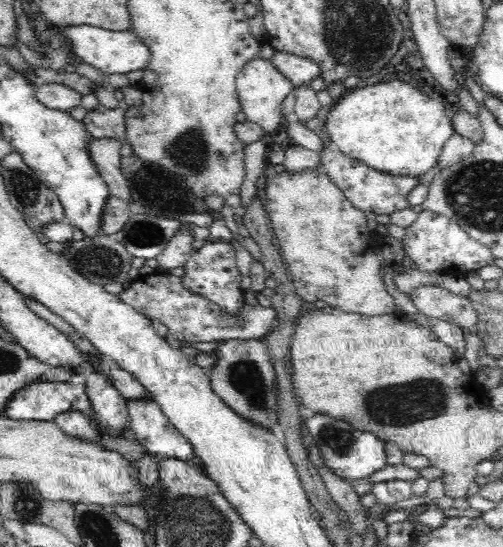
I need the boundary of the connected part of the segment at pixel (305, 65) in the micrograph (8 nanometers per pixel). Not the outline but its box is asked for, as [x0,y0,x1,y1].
[269,51,321,92]

